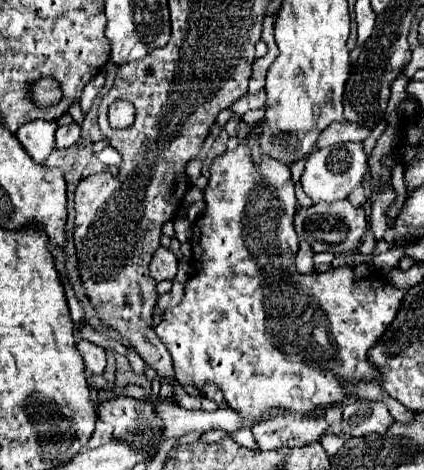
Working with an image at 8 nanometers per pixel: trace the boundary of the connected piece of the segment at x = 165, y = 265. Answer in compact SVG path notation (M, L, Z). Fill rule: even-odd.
M161 246L153 254L149 270L151 270L151 278L155 282L175 280L175 274L177 274L177 256L171 250L167 250L167 248Z

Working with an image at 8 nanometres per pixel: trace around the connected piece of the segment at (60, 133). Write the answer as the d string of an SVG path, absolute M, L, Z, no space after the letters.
M79 124L61 126L61 128L57 128L57 132L55 132L55 142L57 142L55 148L67 148L67 146L71 146L71 144L77 142L77 140L79 140Z

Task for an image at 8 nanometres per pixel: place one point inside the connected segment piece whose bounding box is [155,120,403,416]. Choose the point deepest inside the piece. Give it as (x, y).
(267, 337)

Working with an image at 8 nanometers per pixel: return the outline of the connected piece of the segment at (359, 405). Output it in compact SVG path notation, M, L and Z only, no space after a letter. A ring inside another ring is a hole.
M355 400L353 404L343 406L341 430L349 436L385 434L393 422L395 420L383 402Z

